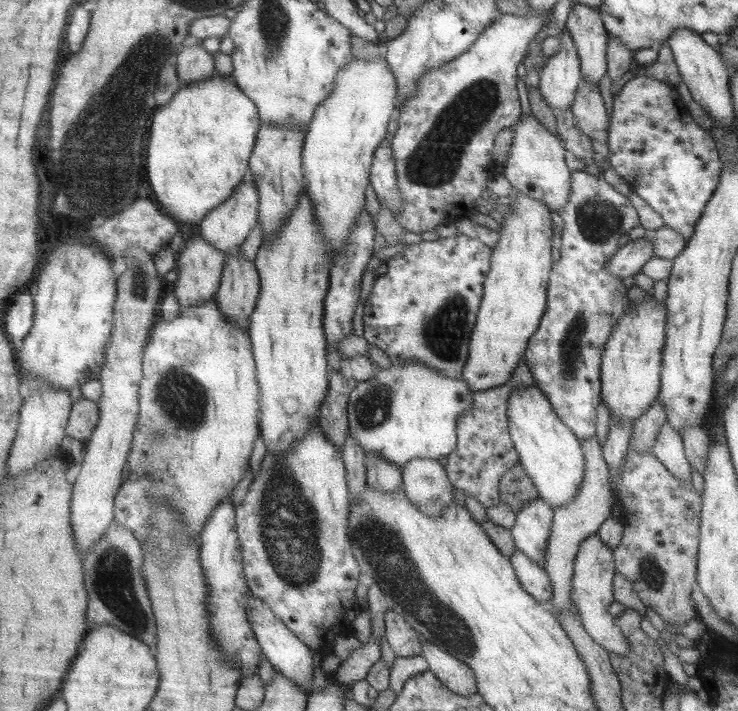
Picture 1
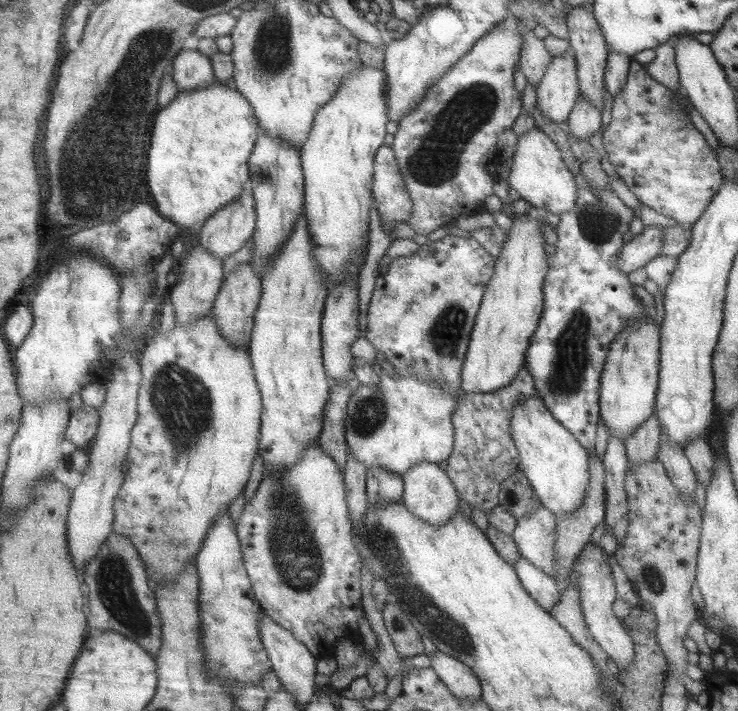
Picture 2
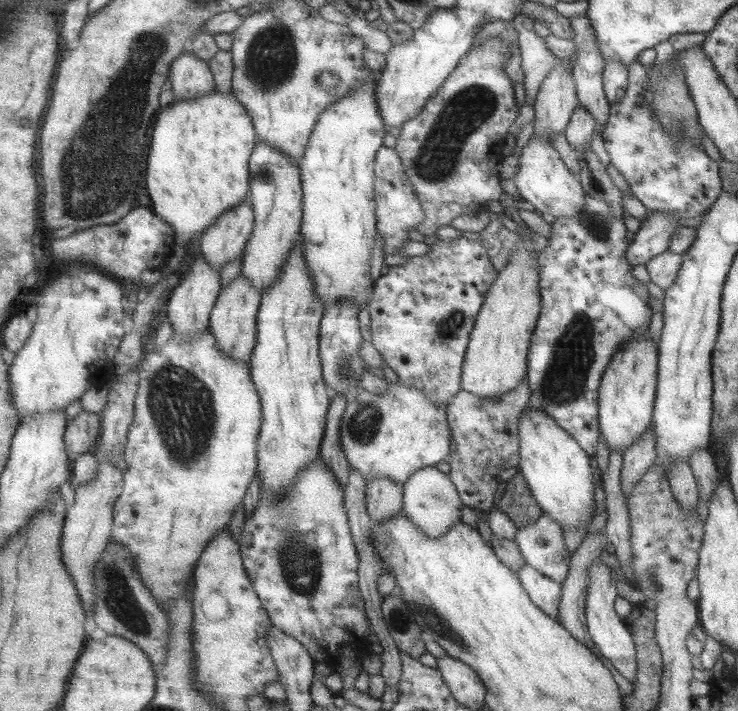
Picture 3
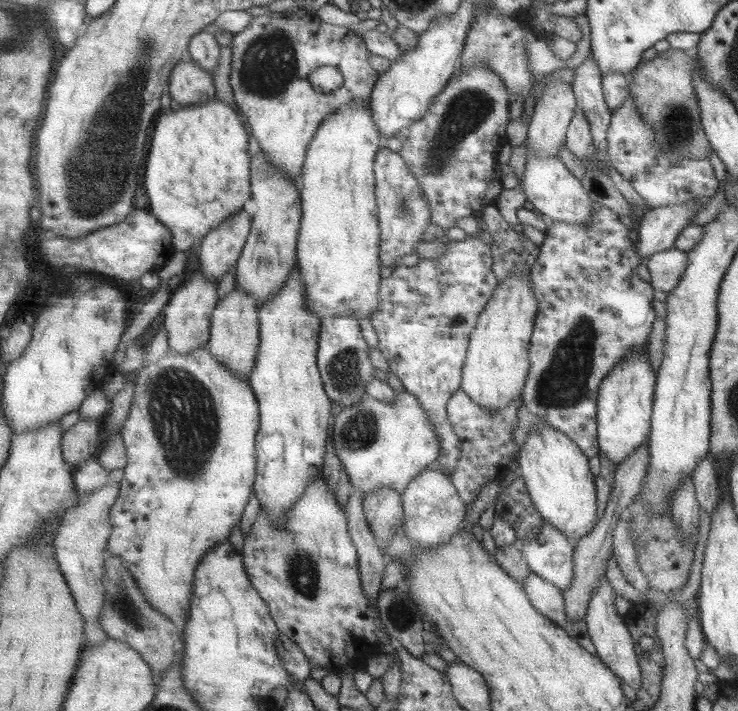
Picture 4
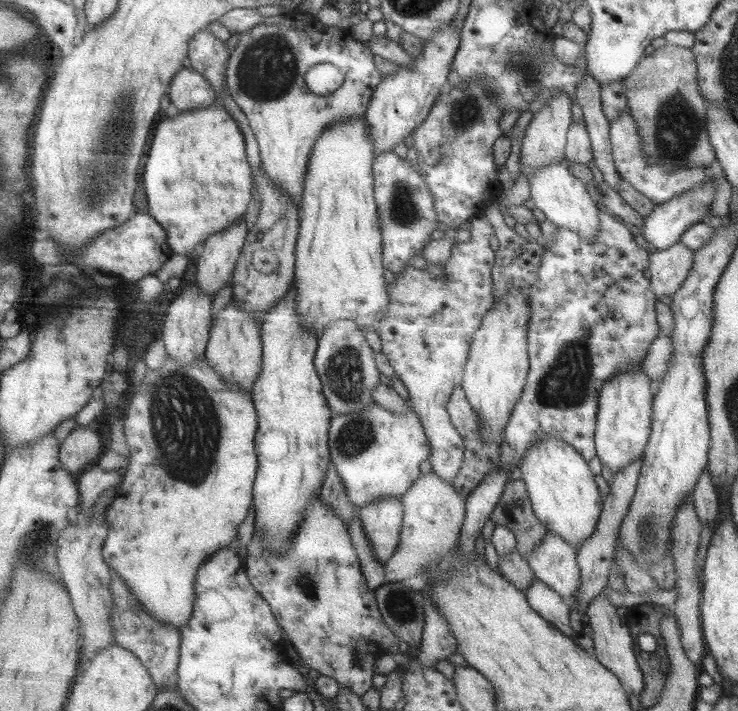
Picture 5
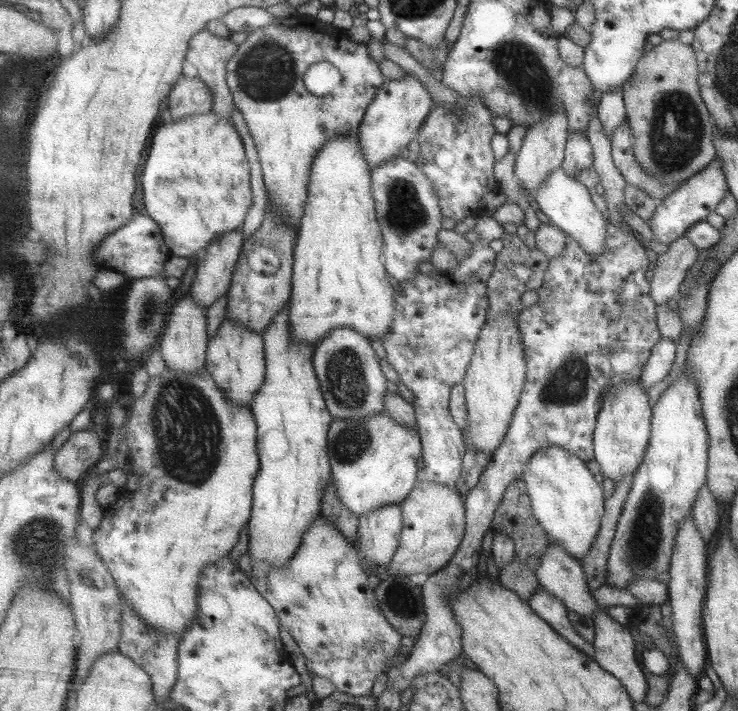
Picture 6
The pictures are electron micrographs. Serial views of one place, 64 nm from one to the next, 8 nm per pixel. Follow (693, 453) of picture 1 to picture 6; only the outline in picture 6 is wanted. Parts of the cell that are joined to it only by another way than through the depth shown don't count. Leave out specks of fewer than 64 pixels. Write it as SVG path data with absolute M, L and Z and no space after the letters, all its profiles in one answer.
M706 483L699 489L695 502L693 503L690 517L697 527L698 535L707 544L715 538L716 530L719 528L720 507L712 494L707 490Z

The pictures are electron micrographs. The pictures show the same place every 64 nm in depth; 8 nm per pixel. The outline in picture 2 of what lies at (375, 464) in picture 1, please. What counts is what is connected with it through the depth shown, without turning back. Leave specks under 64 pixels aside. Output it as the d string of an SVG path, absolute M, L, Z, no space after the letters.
M374 466L367 471L367 500L370 504L394 504L402 500L402 477Z

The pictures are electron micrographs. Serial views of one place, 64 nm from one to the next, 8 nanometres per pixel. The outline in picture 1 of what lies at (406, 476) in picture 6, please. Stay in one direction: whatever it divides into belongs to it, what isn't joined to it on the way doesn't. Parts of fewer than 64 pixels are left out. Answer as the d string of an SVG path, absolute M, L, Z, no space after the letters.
M407 363L399 367L389 367L375 372L375 376L365 383L359 383L351 393L348 417L351 435L359 439L359 445L367 454L376 454L395 466L402 467L415 458L437 460L447 456L456 446L457 416L472 403L472 391L467 388L463 378L451 379L439 375L437 371L423 365Z

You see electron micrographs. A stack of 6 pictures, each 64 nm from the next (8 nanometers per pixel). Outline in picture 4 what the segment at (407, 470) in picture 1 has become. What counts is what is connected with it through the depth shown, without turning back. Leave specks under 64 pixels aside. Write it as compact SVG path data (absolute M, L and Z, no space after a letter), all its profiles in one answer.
M423 469L400 494L403 516L402 530L414 544L435 548L451 540L462 526L466 504L459 498L449 476L439 470Z

